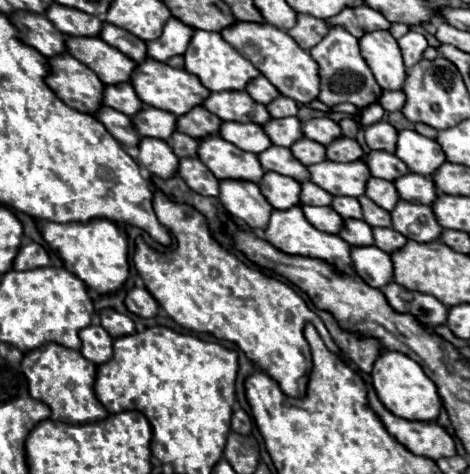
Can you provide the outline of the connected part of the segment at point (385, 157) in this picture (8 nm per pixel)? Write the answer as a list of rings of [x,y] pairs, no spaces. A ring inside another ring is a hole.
[[[370,150],[366,154],[364,162],[366,162],[368,170],[370,170],[370,176],[374,176],[374,178],[394,182],[396,178],[408,174],[406,164],[400,158],[396,158],[394,154],[384,152],[384,150]]]

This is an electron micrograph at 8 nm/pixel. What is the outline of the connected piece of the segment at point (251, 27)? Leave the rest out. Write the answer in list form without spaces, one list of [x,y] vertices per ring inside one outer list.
[[[236,20],[228,28],[224,28],[220,34],[236,52],[240,52],[262,74],[266,74],[266,78],[278,88],[280,94],[296,100],[296,104],[306,104],[306,102],[318,98],[318,88],[320,88],[318,64],[286,32],[278,30],[272,24],[264,24],[264,22],[240,22],[240,20]]]

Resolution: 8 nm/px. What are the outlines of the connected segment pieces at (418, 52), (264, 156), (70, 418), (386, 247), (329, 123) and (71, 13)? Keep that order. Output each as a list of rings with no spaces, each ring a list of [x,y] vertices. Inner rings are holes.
[[[408,30],[408,34],[404,34],[402,38],[398,38],[398,46],[402,50],[402,58],[404,58],[406,68],[410,68],[410,66],[414,66],[416,62],[422,60],[422,52],[428,46],[428,42],[426,42],[426,38],[424,38],[422,32]]]
[[[270,146],[266,148],[264,152],[258,154],[258,160],[262,164],[264,170],[272,170],[272,172],[278,172],[278,174],[284,174],[284,176],[290,176],[298,182],[306,182],[308,180],[308,172],[306,172],[306,166],[300,164],[292,152],[288,148],[282,148],[282,146]]]
[[[46,344],[24,356],[22,372],[28,380],[30,396],[50,406],[52,420],[66,424],[90,424],[108,416],[108,410],[98,402],[94,394],[96,364],[86,360],[78,350],[66,348],[62,344]]]
[[[372,228],[372,236],[374,236],[374,244],[388,254],[400,250],[406,244],[406,238],[394,228]]]
[[[328,116],[310,118],[310,120],[302,122],[302,132],[304,132],[306,138],[310,138],[310,140],[322,144],[322,146],[326,146],[332,140],[336,140],[336,138],[342,136],[340,126],[332,118],[328,118]]]
[[[50,4],[46,10],[46,18],[68,36],[98,36],[102,28],[102,20],[98,16],[90,16],[76,8],[68,8],[62,4]]]

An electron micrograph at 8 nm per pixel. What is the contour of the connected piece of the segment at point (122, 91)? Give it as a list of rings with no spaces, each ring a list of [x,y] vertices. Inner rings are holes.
[[[130,82],[104,86],[104,104],[108,104],[118,112],[124,112],[126,116],[136,114],[142,108],[142,102],[138,100]]]

